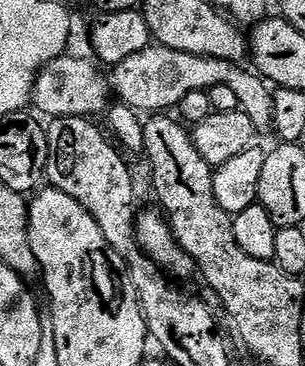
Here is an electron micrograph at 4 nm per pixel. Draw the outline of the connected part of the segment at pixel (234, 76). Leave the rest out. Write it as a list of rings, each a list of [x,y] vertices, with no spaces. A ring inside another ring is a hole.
[[[151,43],[150,47],[140,50],[140,54],[132,54],[132,58],[124,58],[124,62],[113,65],[111,72],[114,73],[110,76],[110,84],[117,99],[139,114],[162,114],[177,109],[181,99],[192,91],[209,92],[216,86],[232,86],[239,109],[252,118],[255,133],[269,133],[274,127],[271,85],[261,75],[245,72],[242,66],[229,64],[227,60],[184,54],[180,50],[165,48],[163,44]]]

